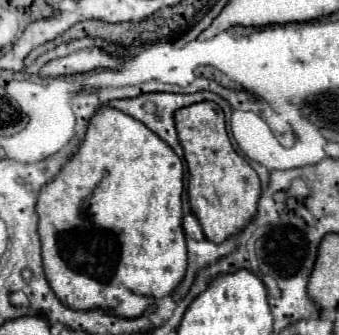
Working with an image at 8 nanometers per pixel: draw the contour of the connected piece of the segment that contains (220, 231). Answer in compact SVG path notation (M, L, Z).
M213 101L193 103L175 111L175 125L187 161L187 195L195 217L209 241L221 243L229 235L241 231L257 211L261 183L251 165L233 149L227 131L225 115Z

